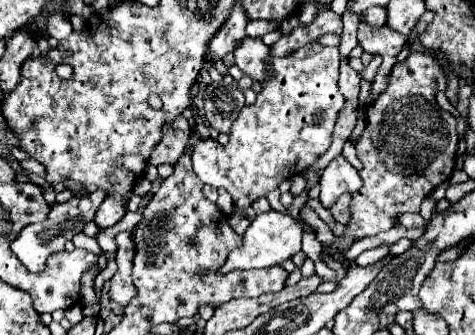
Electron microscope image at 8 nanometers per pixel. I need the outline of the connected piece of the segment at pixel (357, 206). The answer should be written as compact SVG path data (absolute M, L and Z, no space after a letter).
M410 53L406 61L396 63L388 75L388 87L378 95L378 99L368 105L366 109L366 129L362 131L360 139L356 141L358 159L362 161L360 177L364 179L364 185L356 195L352 195L352 221L348 223L348 229L342 237L334 241L326 253L338 255L338 251L344 251L352 245L352 241L360 237L372 237L380 231L388 231L394 227L394 221L400 213L418 213L422 199L426 199L440 183L448 181L454 167L456 167L456 147L458 147L458 123L456 117L442 111L436 103L436 91L444 91L446 87L446 75L438 61L428 53Z

